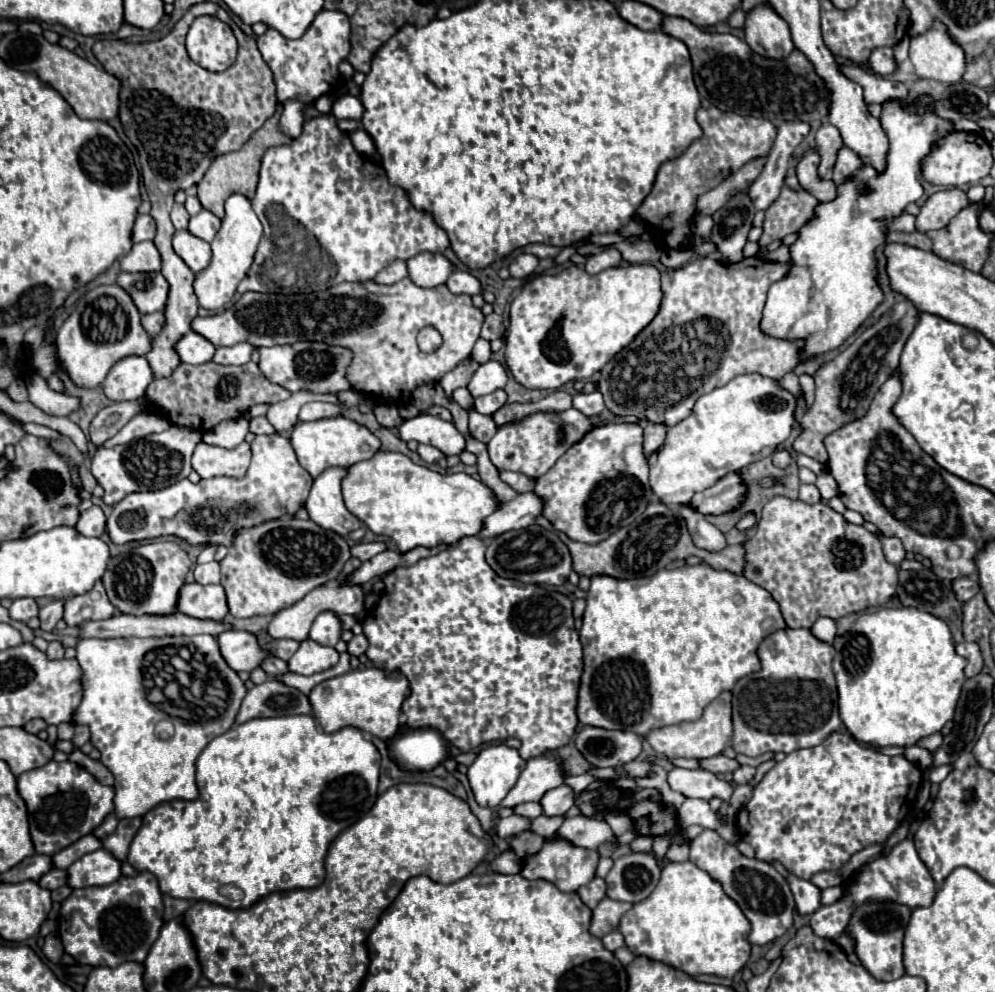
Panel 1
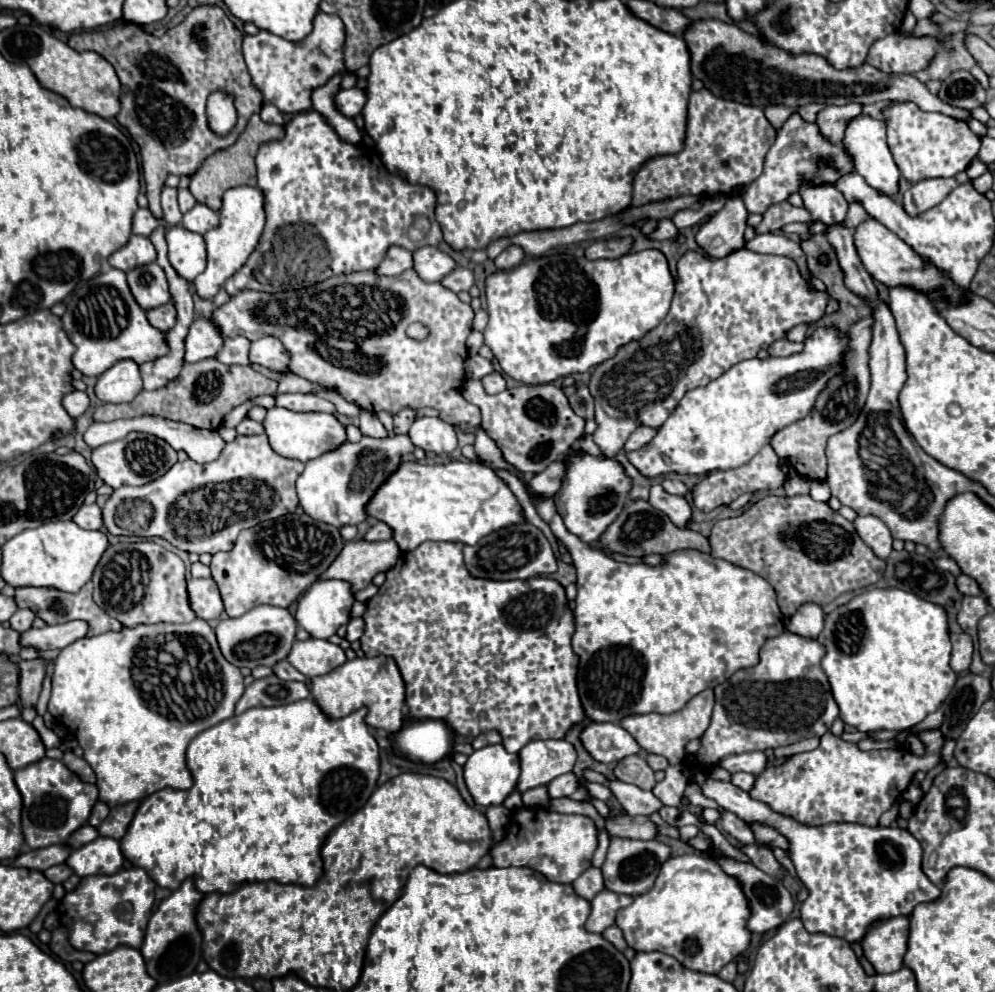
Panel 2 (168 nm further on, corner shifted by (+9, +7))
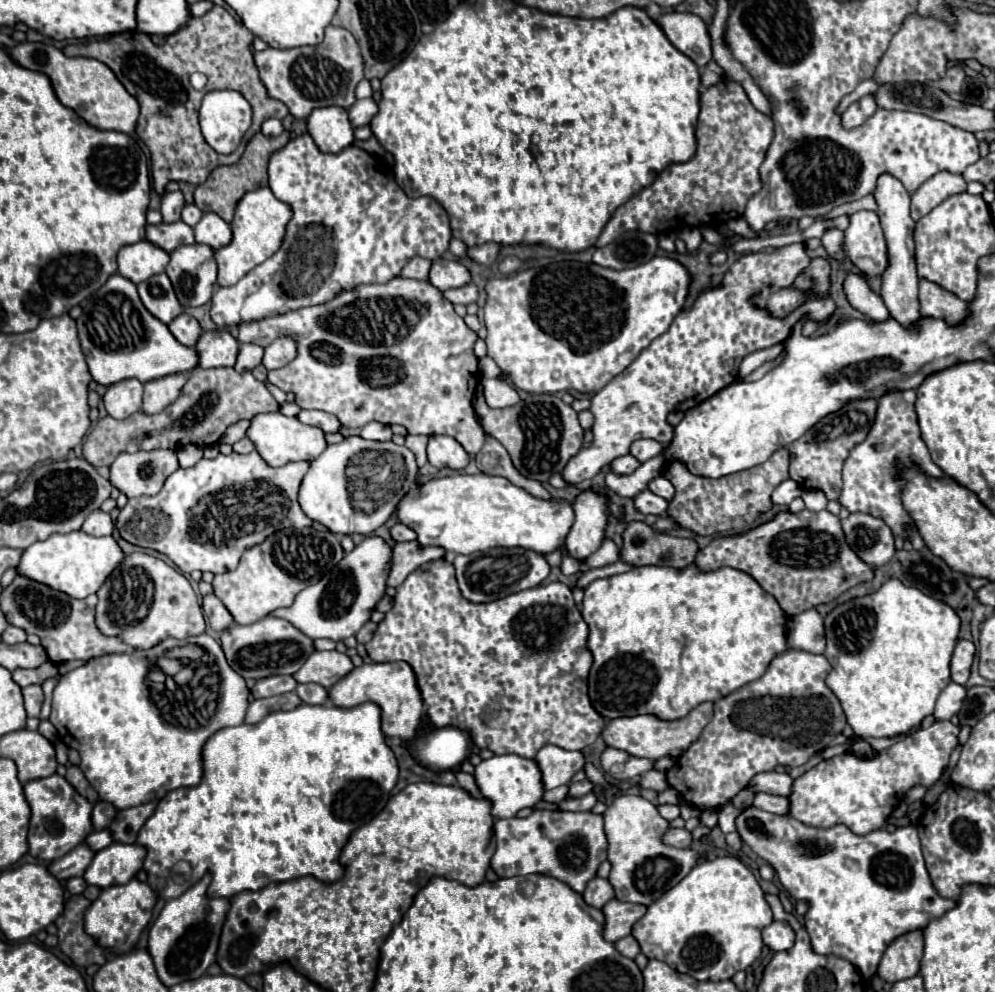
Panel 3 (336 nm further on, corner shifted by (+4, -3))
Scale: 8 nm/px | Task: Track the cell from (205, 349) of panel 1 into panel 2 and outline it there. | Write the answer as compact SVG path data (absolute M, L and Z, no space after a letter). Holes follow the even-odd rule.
M209 318L193 320L189 334L185 338L185 362L199 362L213 358L223 348L223 336L217 324Z

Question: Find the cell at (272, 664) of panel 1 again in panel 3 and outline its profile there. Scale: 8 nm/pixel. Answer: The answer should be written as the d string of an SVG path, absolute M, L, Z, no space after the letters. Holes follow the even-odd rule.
M298 684L296 694L304 700L304 704L328 704L328 690L318 684Z

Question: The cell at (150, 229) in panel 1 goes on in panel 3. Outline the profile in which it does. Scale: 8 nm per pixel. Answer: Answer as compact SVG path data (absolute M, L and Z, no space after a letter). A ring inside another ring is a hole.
M160 222L160 224L148 224L146 226L146 240L156 244L158 248L172 252L184 244L194 244L194 232L184 222Z

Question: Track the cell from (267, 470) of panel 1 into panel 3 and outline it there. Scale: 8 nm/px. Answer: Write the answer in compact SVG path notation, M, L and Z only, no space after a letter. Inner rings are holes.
M232 452L230 456L218 454L212 460L202 458L196 466L178 468L174 474L170 474L156 496L130 498L118 514L116 528L126 542L166 554L182 572L200 570L200 572L224 574L224 572L236 570L242 558L242 552L248 546L254 546L266 540L276 530L282 530L288 526L306 528L312 524L312 520L302 512L296 500L298 486L306 470L308 470L306 462L292 462L292 464L284 464L282 468L272 468L258 452L250 452L250 454Z

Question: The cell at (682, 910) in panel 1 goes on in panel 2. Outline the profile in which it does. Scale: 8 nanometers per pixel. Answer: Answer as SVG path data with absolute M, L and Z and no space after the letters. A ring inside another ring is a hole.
M693 852L669 858L655 886L635 896L633 904L617 914L617 926L623 930L627 944L637 952L657 950L673 956L689 970L719 974L725 964L749 946L749 916L749 900L745 900L739 880L725 874L715 858Z

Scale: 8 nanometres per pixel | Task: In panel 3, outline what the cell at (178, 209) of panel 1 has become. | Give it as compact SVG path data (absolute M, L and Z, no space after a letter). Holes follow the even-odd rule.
M166 192L162 196L162 220L164 222L178 222L180 220L180 212L182 212L182 206L184 206L184 196L182 192Z

